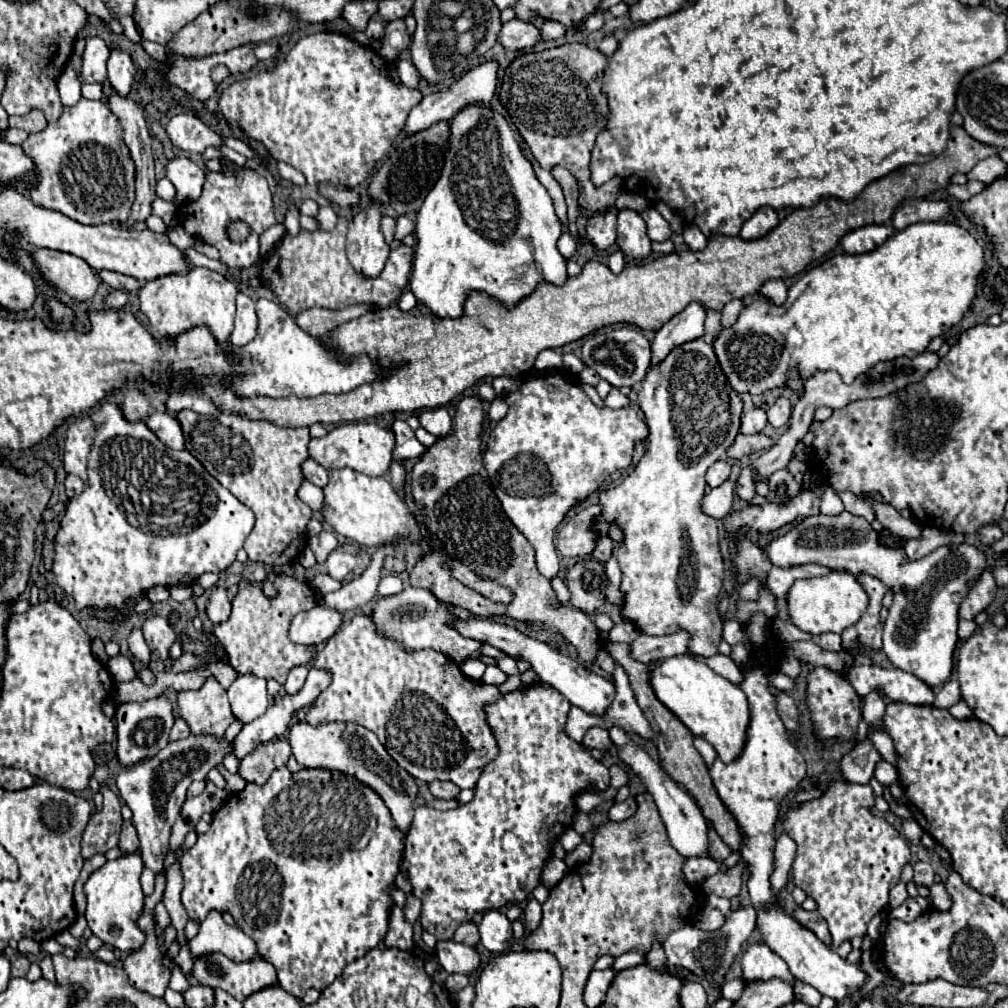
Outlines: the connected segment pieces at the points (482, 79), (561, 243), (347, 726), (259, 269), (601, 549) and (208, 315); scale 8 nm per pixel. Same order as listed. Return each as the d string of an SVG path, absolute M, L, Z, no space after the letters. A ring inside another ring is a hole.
M484 61L480 65L476 65L474 69L462 73L462 77L448 89L448 91L438 91L438 93L430 93L426 95L408 115L406 127L404 131L410 133L418 133L422 129L428 129L430 125L438 123L438 121L448 121L450 117L454 117L454 113L458 113L458 109L462 109L462 105L470 105L470 103L490 103L496 91L496 83L498 83L498 61Z
M562 235L562 237L558 239L558 251L560 251L566 259L572 257L574 251L576 251L576 239L574 239L572 235Z
M298 721L290 727L288 741L292 745L292 753L298 759L298 763L306 769L334 769L342 773L350 773L358 777L358 781L370 785L388 805L398 829L406 833L412 823L414 815L414 803L418 799L418 785L416 779L404 771L384 749L384 745L378 741L376 733L370 729L358 725L358 723L344 723L344 721L332 721L332 723L320 723L310 725L306 721Z
M338 215L338 223L332 231L300 231L298 235L284 235L282 241L264 259L258 259L248 269L242 269L242 281L258 279L262 287L270 289L278 301L288 309L292 317L310 307L344 309L354 303L370 303L376 307L394 305L404 287L408 285L406 273L412 269L412 247L400 245L392 249L382 273L374 279L354 271L346 257L346 229L348 221Z
M606 535L606 537L598 537L592 557L596 557L600 563L606 563L606 561L612 557L612 549L614 549L614 545L616 545L614 539L610 539L608 535Z
M194 267L188 275L164 275L152 281L146 281L140 291L140 309L150 319L150 325L158 331L160 337L176 337L194 325L208 325L218 337L218 341L228 341L234 327L234 299L238 287L234 281L226 279L218 271L206 267Z

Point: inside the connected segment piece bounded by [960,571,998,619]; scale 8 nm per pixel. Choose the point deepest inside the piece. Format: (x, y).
(982, 593)

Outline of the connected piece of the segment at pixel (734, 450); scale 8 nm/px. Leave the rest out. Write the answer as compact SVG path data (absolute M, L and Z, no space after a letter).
M756 433L756 435L738 435L734 445L728 449L728 457L740 459L744 455L752 455L754 451L762 451L762 449L770 449L774 443L768 435L764 433Z

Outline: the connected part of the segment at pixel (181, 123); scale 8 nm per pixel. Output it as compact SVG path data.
M180 113L168 121L164 127L168 139L180 147L182 151L196 151L204 153L206 147L220 145L220 135L214 133L210 127L206 127L198 117Z

